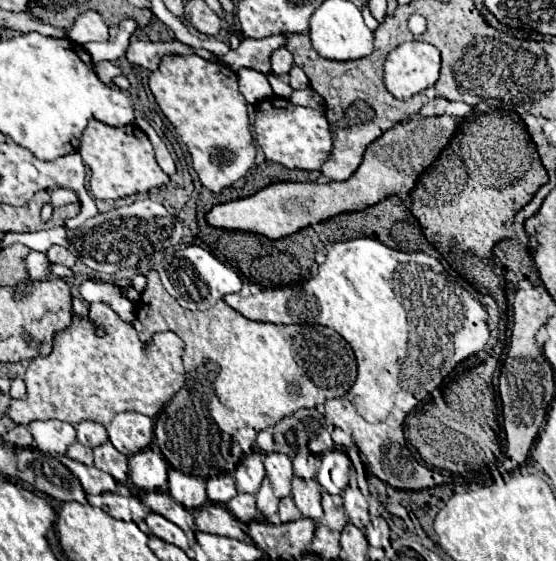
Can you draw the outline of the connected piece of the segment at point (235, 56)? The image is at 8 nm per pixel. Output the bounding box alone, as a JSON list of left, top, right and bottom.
[221,36,285,74]

